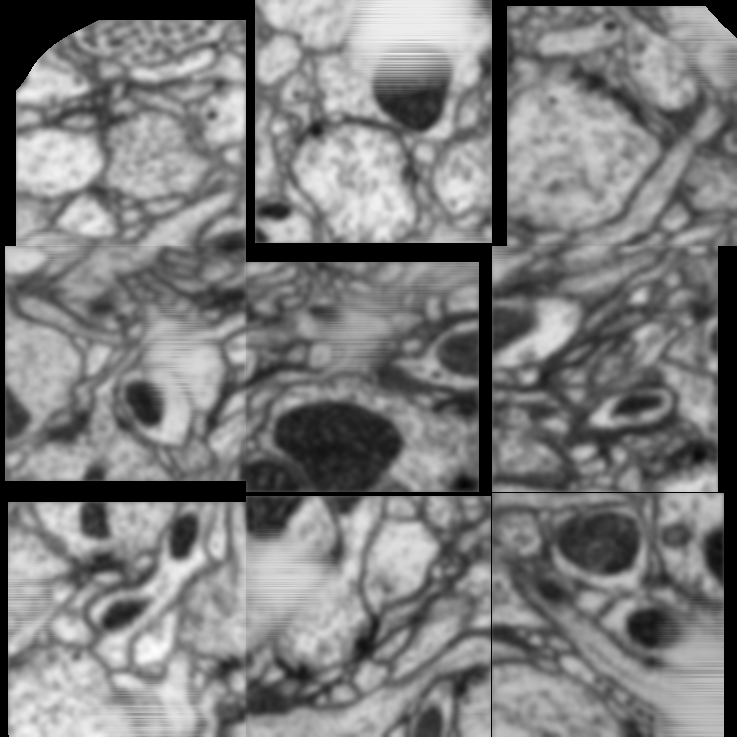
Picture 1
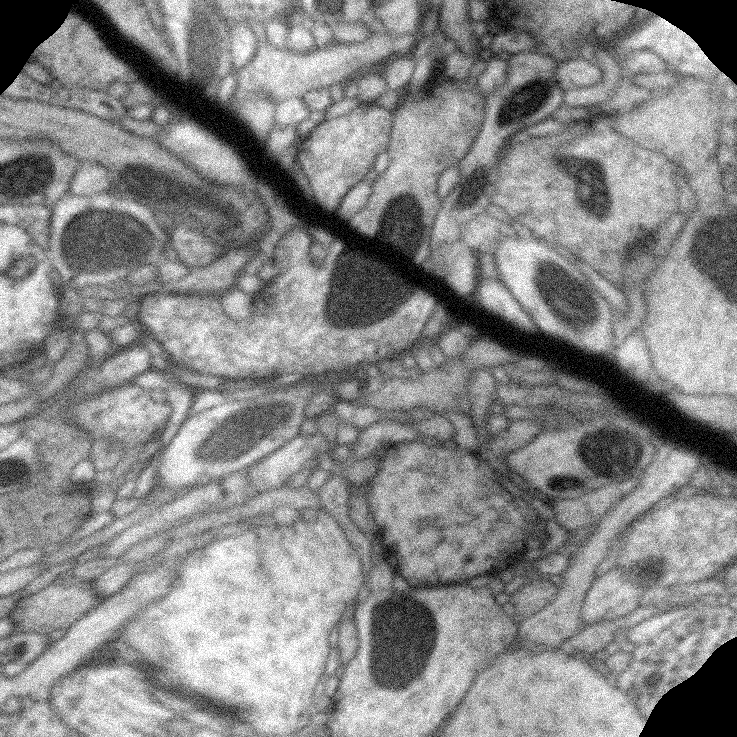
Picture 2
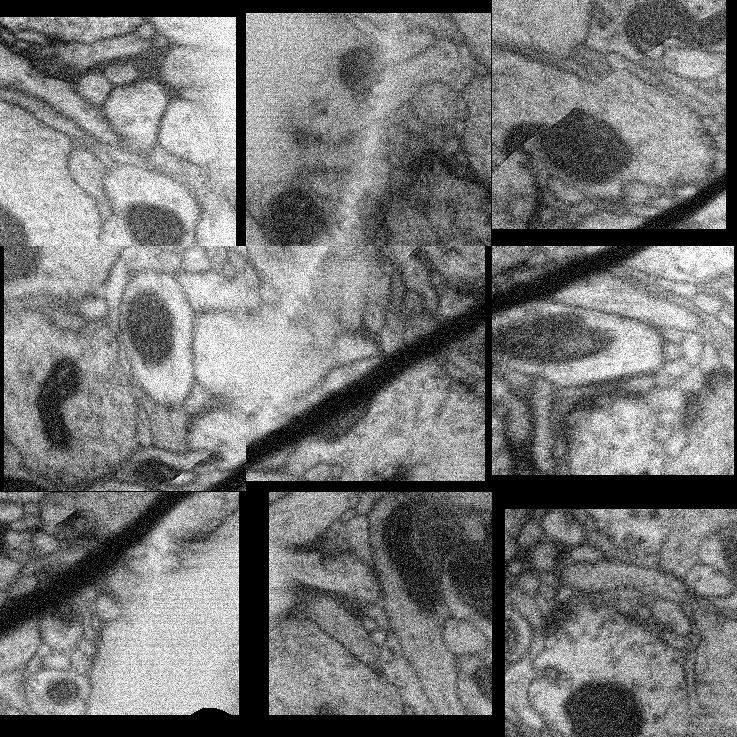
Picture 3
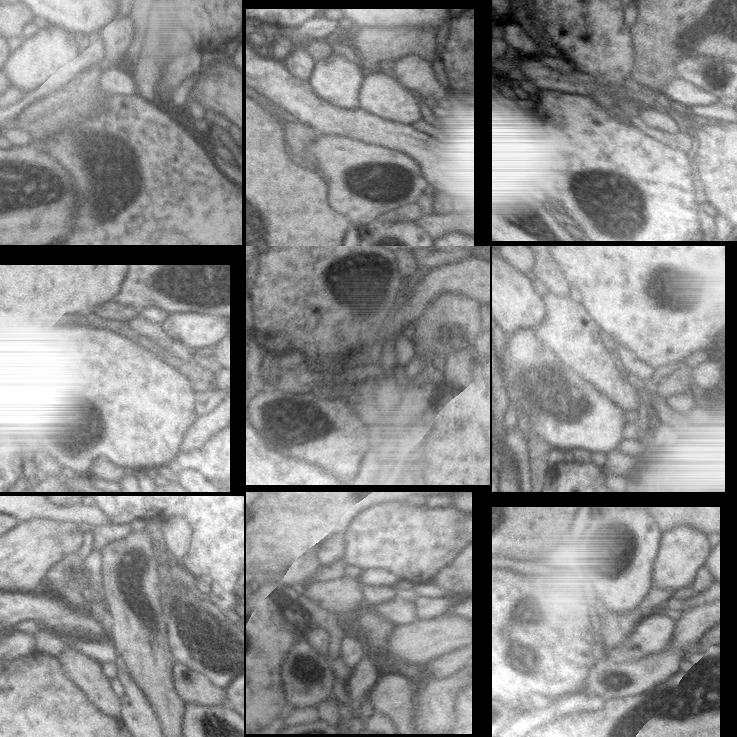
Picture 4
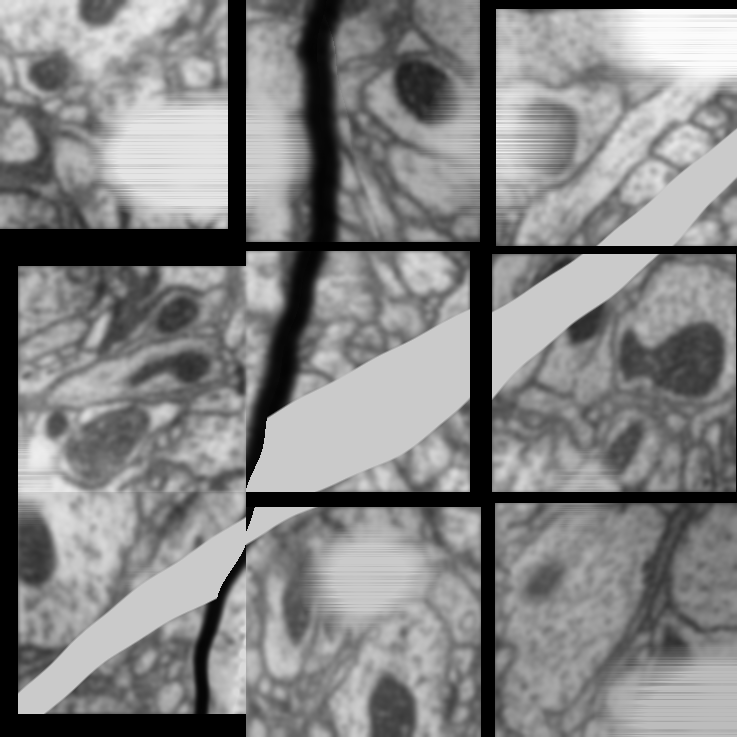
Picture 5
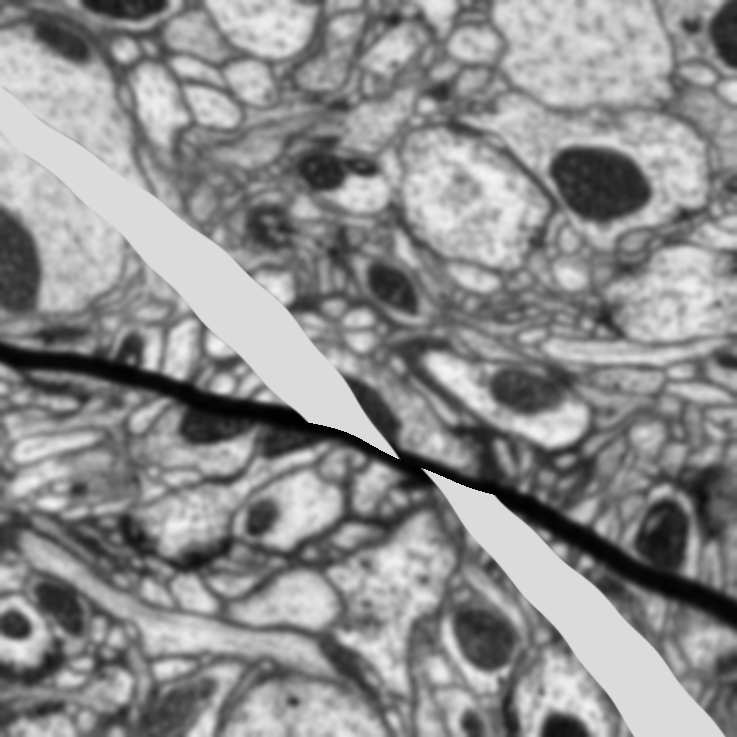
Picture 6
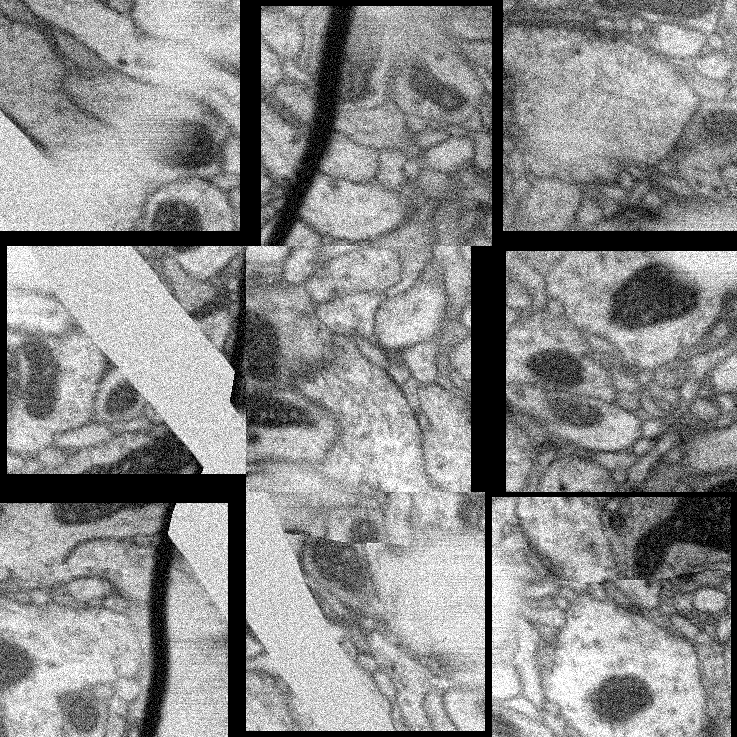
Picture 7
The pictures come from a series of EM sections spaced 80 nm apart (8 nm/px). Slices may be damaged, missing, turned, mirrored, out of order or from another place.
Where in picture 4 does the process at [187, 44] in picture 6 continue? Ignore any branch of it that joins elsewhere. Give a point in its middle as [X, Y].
[383, 45]

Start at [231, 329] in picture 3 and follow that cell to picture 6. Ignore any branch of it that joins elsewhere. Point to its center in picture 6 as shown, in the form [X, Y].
[181, 351]

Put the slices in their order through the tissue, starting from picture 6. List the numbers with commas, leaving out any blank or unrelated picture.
6, 1, 2, 3, 4, 5, 7

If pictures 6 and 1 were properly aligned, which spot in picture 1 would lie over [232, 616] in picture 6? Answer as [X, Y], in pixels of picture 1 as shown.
[414, 660]

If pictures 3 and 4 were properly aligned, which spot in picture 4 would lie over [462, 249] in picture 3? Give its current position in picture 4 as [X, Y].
[202, 10]

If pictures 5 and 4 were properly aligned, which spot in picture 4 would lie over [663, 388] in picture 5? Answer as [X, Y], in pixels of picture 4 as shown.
[388, 303]

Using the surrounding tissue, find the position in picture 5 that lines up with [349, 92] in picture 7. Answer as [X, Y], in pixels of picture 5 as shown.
[629, 360]

